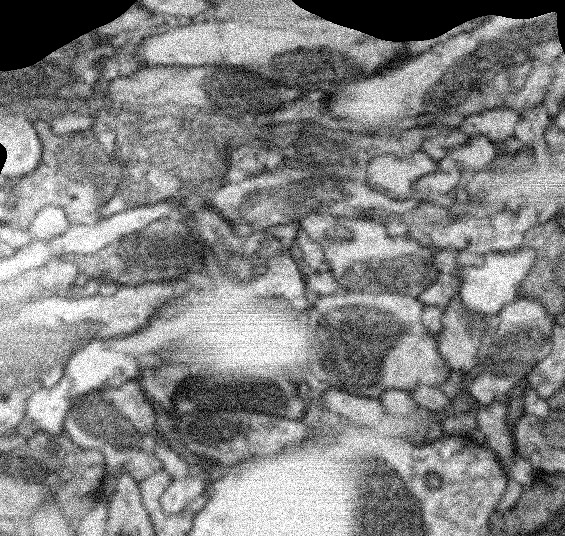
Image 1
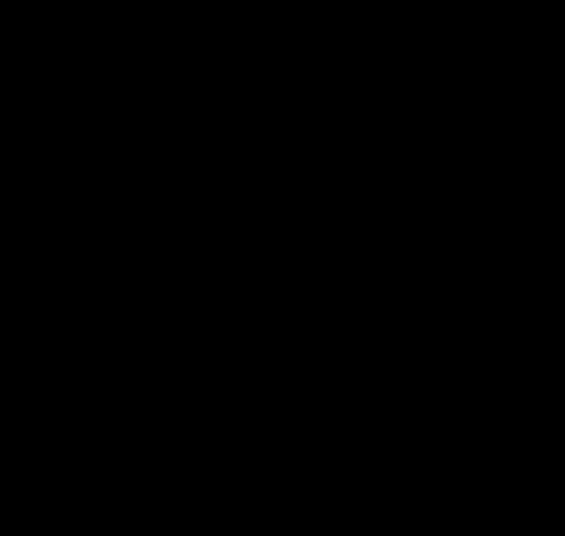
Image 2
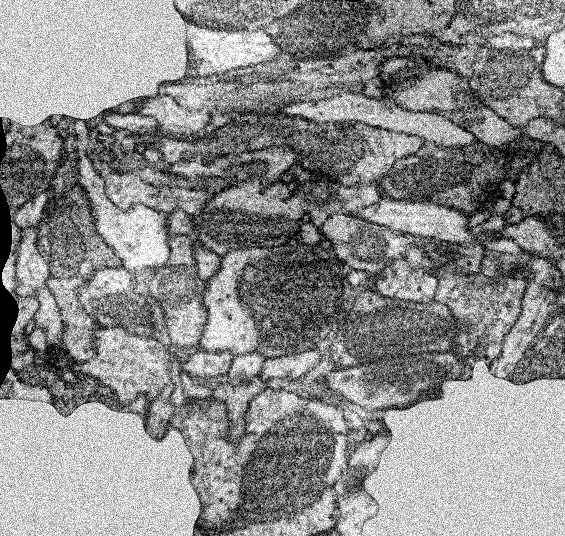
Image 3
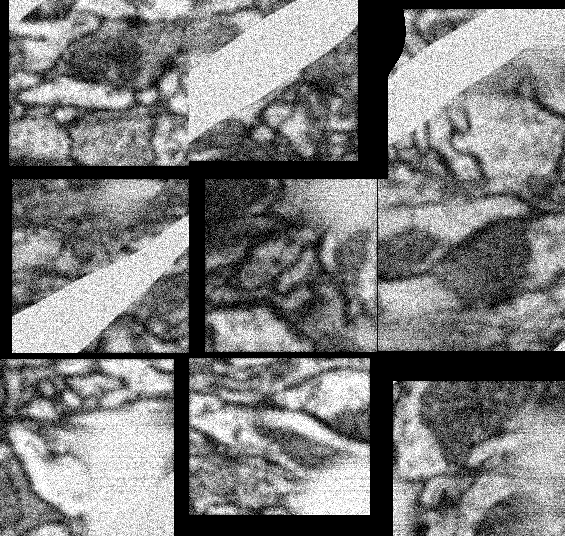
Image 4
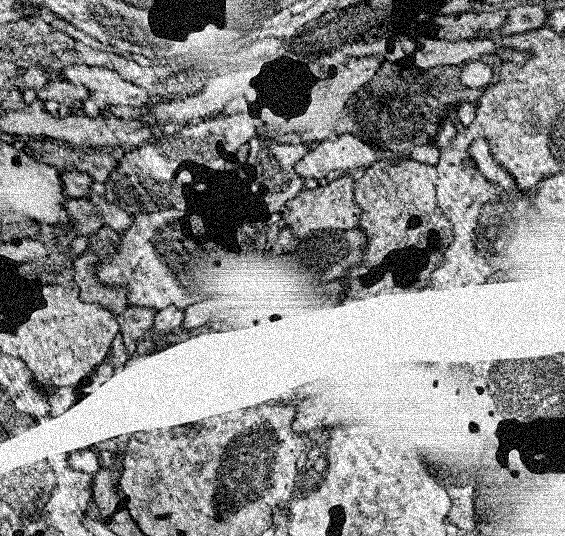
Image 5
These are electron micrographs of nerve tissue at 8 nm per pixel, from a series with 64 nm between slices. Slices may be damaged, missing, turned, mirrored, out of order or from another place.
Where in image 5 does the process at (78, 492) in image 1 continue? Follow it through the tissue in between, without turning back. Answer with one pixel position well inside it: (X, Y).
(551, 401)

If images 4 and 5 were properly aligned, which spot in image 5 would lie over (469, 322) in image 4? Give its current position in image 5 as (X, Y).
(239, 44)

